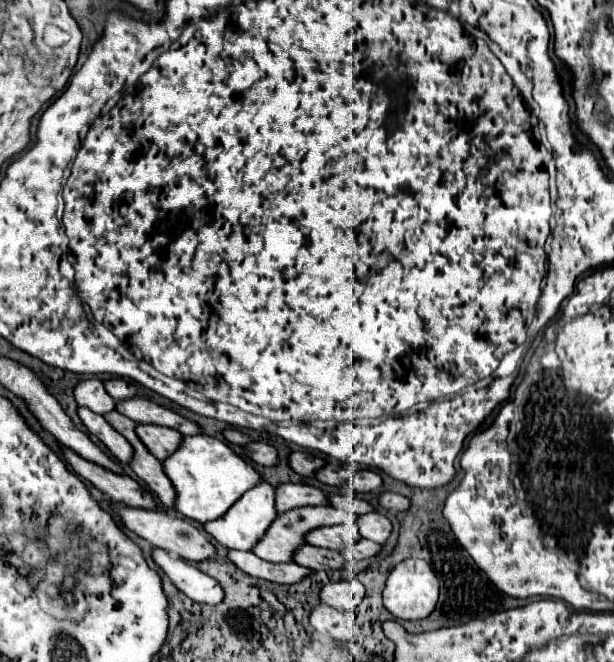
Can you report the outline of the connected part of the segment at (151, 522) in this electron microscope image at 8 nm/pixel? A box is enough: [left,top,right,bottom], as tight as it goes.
[112,503,214,561]

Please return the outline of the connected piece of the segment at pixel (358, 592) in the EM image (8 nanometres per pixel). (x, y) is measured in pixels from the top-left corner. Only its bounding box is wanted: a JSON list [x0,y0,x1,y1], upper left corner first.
[320,579,364,611]

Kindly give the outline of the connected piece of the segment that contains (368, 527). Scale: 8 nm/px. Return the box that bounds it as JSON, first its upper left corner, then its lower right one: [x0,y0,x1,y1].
[356,513,392,543]

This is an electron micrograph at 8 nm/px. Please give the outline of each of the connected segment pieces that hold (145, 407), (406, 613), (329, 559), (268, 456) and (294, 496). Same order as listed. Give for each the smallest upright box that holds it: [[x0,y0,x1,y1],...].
[[116,397,200,435],[382,559,438,619],[292,545,344,571],[242,441,278,467],[276,483,326,511]]

